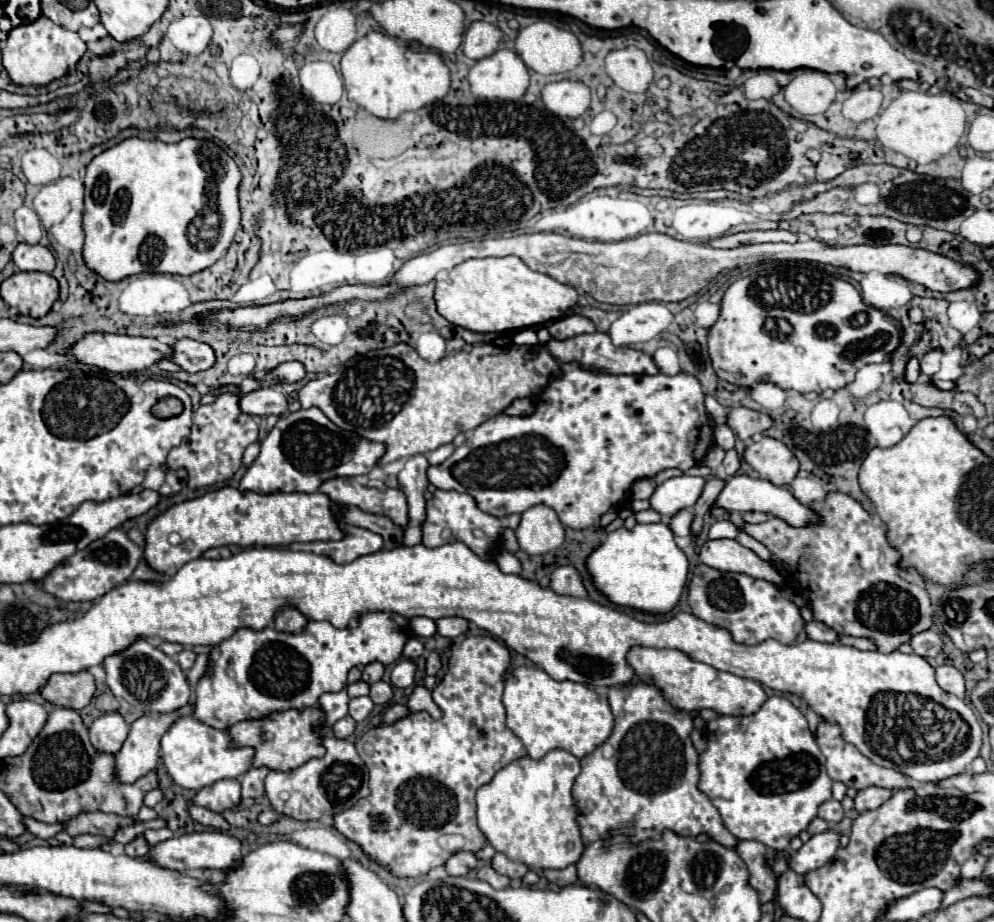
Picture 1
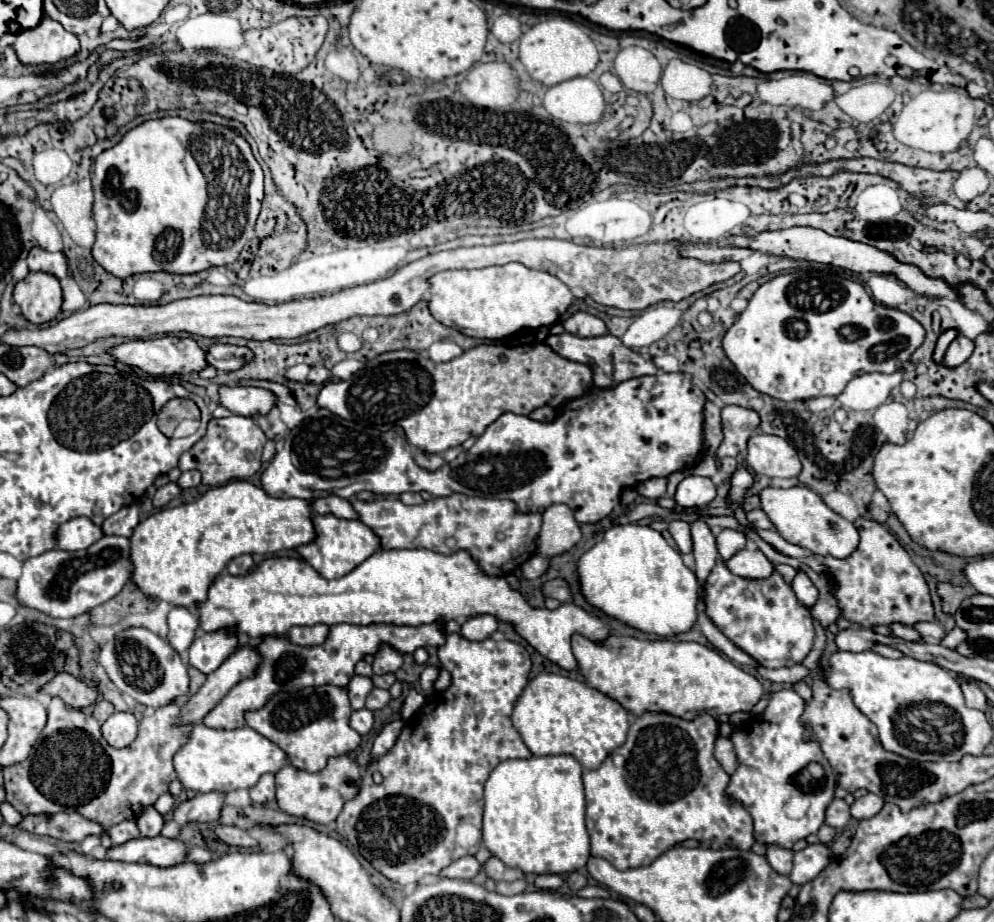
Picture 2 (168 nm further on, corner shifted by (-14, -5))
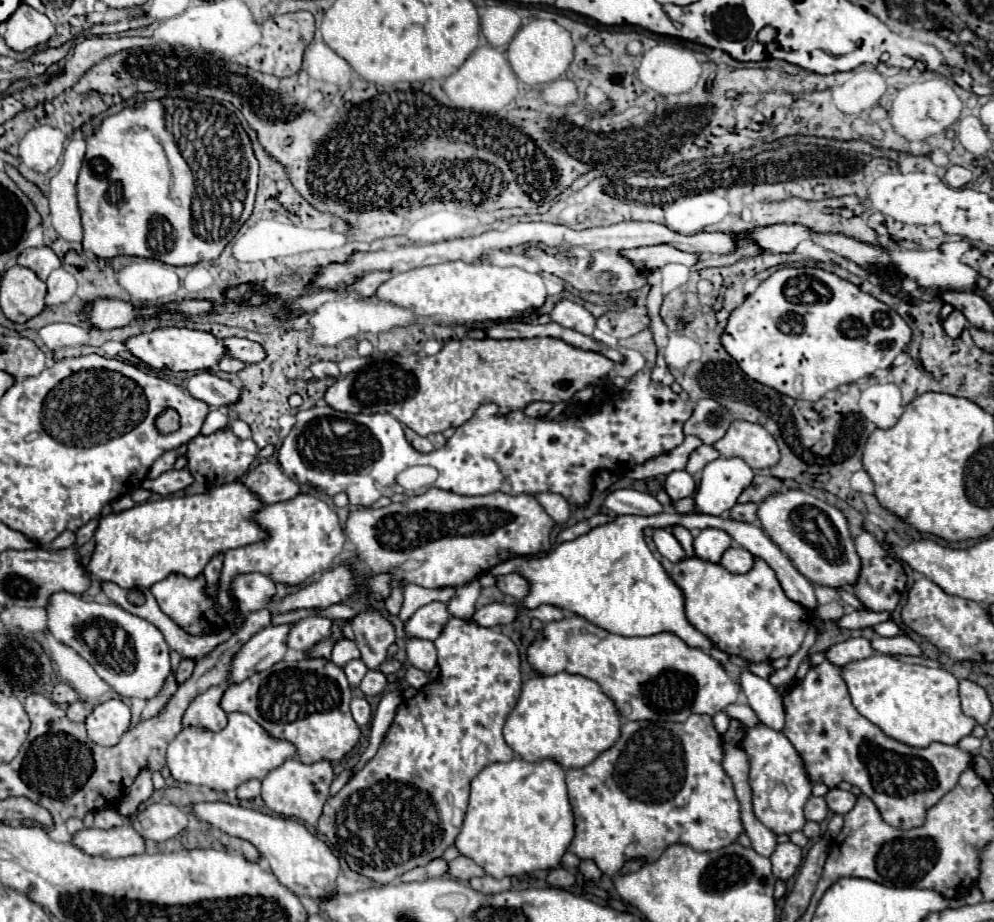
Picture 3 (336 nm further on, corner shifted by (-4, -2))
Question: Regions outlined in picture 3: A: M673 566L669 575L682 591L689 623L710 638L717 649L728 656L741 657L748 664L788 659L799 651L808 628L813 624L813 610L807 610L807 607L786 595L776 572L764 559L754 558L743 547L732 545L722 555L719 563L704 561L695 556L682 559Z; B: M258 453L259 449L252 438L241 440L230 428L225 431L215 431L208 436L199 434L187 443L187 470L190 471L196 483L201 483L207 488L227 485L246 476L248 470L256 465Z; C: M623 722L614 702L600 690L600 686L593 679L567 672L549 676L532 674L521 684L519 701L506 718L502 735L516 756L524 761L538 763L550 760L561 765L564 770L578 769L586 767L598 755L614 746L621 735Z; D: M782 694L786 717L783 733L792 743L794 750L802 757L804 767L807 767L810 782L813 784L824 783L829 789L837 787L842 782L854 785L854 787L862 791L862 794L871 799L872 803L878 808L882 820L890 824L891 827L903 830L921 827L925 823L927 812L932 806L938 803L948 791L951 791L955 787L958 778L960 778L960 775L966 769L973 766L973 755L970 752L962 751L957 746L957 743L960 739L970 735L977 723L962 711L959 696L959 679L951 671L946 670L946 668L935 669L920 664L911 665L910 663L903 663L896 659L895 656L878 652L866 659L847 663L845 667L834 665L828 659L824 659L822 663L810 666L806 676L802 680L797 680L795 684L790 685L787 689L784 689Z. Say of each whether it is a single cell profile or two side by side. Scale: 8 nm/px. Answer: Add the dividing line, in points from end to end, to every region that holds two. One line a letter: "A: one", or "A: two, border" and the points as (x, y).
A: two, border (755, 558), (751, 567), (746, 572), (741, 573), (730, 572), (718, 563)
B: one
C: one
D: two, border (843, 667), (842, 678), (853, 706), (891, 738), (919, 747), (934, 741), (956, 744)

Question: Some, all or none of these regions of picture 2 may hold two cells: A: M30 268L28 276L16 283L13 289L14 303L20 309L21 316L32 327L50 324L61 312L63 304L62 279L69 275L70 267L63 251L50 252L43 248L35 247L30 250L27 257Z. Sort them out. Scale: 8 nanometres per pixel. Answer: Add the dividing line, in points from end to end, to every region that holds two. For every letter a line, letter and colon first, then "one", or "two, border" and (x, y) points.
A: two, border (30, 271), (46, 271), (60, 281)

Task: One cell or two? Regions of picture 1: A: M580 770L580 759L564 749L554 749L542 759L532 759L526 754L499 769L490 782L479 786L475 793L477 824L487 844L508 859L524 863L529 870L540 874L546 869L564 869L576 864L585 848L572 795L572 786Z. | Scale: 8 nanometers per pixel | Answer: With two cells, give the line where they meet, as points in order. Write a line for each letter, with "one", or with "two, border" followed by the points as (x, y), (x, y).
A: one

